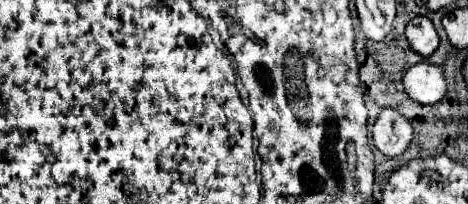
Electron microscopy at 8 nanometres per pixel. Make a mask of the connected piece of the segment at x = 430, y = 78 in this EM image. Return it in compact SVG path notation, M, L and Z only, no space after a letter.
M419 62L411 66L403 76L403 86L409 98L421 104L435 104L447 94L447 78L443 66L431 62Z

